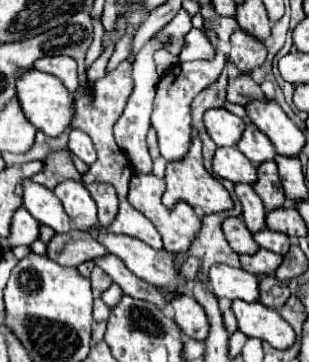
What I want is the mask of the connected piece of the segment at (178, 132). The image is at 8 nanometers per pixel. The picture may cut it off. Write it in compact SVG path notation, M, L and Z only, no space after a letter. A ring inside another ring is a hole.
M204 28L204 32L206 32L206 36L210 38L210 42L216 50L214 58L180 62L174 68L170 68L158 82L158 90L156 90L156 98L154 98L154 110L152 110L152 128L156 130L156 136L158 136L160 154L168 162L180 160L186 154L186 150L190 146L190 104L200 90L210 86L220 76L220 72L226 64L226 54L218 48L216 32L212 28Z

